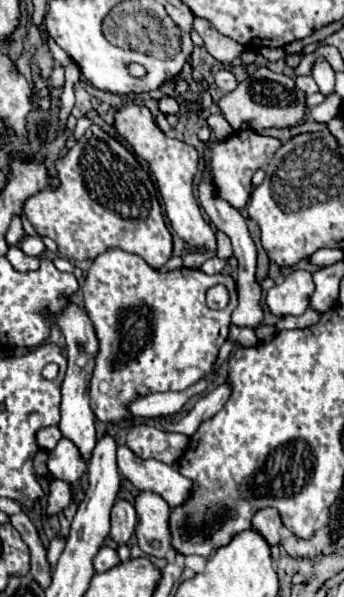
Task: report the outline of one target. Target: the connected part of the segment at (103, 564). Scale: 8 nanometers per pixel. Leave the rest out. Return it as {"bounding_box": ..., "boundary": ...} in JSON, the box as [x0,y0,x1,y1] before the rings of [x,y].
{"bounding_box":[93,546,121,572],"boundary":[[[103,546],[93,560],[93,566],[95,566],[95,572],[105,572],[105,570],[111,570],[113,566],[117,566],[119,562],[121,560],[117,556],[117,550],[109,548],[109,546]]]}

